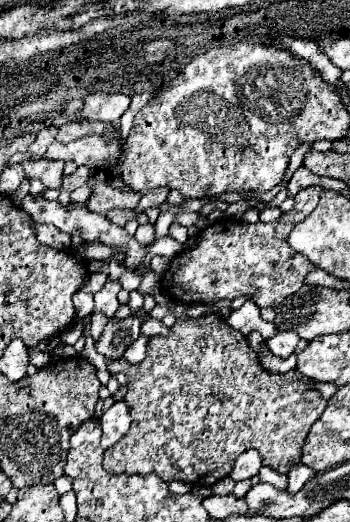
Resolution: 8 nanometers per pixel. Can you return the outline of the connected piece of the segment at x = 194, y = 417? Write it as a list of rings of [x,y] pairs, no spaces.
[[[172,300],[172,311],[176,317],[176,322],[172,326],[172,332],[182,332],[182,338],[174,338],[174,336],[152,336],[152,340],[148,342],[148,352],[146,352],[146,358],[137,365],[128,364],[124,358],[120,360],[107,360],[108,371],[111,375],[118,372],[126,374],[128,378],[128,394],[126,394],[126,402],[130,404],[130,410],[132,410],[132,426],[128,430],[128,434],[118,442],[114,444],[110,450],[104,452],[104,470],[112,472],[112,474],[130,474],[130,472],[136,472],[136,474],[158,474],[162,480],[170,482],[170,480],[180,480],[180,482],[188,482],[188,484],[194,484],[194,486],[212,486],[214,482],[218,482],[220,478],[228,476],[232,466],[234,466],[234,460],[238,454],[242,454],[244,450],[258,450],[260,456],[262,456],[262,464],[264,466],[270,466],[282,474],[288,474],[290,466],[300,462],[300,454],[302,454],[302,444],[310,432],[310,426],[322,416],[324,408],[326,408],[326,400],[316,392],[312,390],[308,384],[306,384],[306,378],[302,374],[298,374],[296,370],[290,370],[286,374],[270,374],[266,372],[262,366],[260,366],[260,358],[258,354],[252,350],[252,346],[248,344],[248,338],[240,332],[240,330],[234,330],[230,328],[218,314],[206,314],[202,318],[186,318],[186,305],[182,302],[176,302]]]

